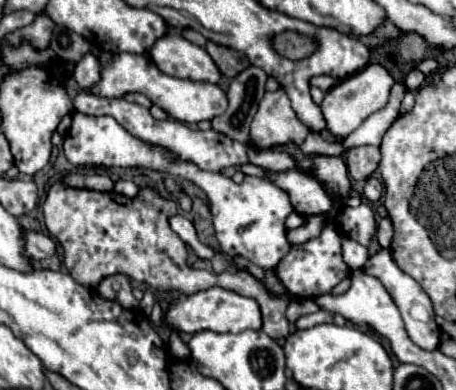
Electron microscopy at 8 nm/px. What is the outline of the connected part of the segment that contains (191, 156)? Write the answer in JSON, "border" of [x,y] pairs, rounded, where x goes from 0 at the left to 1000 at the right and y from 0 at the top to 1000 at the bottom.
{"border":[[[180,233],[162,254],[162,274],[167,274],[167,285],[175,285],[184,295],[246,295],[294,351],[303,351],[320,367],[364,377],[368,387],[386,392],[395,408],[439,423],[447,438],[474,438],[478,444],[496,428],[548,418],[544,392],[539,392],[539,372],[531,372],[522,362],[509,362],[496,346],[482,346],[478,336],[465,336],[465,331],[461,336],[439,336],[439,331],[425,336],[412,321],[404,321],[404,315],[395,315],[377,300],[364,308],[338,305],[320,274],[311,274],[303,264],[285,264],[276,254],[211,254],[202,238]]]}

